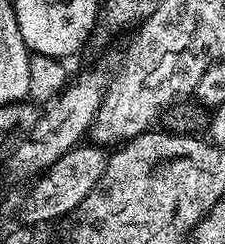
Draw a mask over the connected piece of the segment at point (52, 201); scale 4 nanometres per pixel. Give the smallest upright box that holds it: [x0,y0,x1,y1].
[19,143,106,227]

